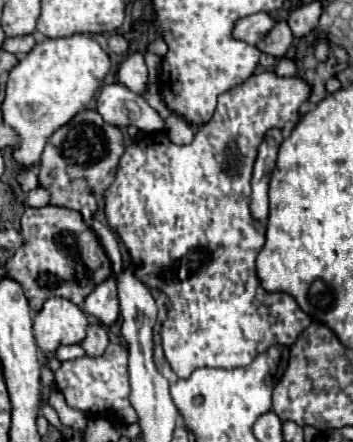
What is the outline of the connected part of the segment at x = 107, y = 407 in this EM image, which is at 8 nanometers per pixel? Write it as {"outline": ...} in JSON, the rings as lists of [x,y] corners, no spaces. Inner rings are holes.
{"outline":[[[109,345],[103,357],[81,357],[61,363],[55,371],[57,389],[65,395],[67,405],[87,415],[115,415],[125,425],[137,423],[137,413],[129,401],[129,371],[127,371],[127,349],[123,345]]]}

